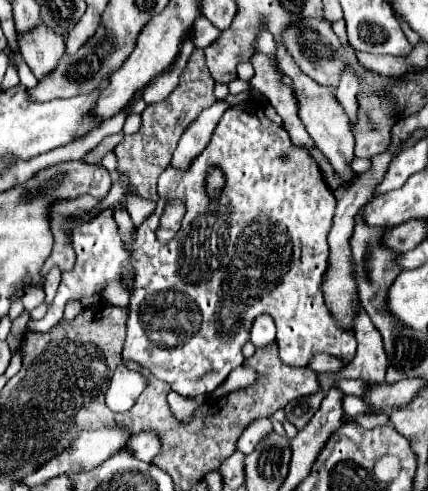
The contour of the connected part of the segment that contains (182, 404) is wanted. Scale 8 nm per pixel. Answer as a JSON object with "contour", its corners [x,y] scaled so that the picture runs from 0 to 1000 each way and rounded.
{"contour":[[[400,796],[390,807],[397,835],[407,849],[425,859],[442,859],[453,837],[481,819],[481,807],[432,811],[416,800]]]}

